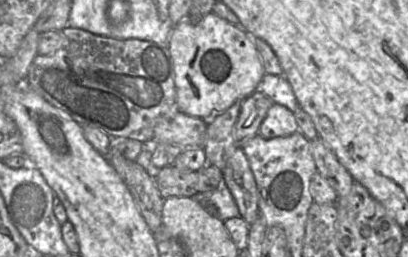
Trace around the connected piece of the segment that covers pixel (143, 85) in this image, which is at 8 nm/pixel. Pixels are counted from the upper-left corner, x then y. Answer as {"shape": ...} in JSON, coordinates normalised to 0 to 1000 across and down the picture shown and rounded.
{"shape":[[[162,101],[154,175],[120,214],[88,214],[66,292],[69,339],[127,412],[162,436],[196,490],[245,502],[267,533],[358,553],[375,541],[380,490],[439,428],[431,401],[424,241],[407,171],[343,152],[282,152]]]}

